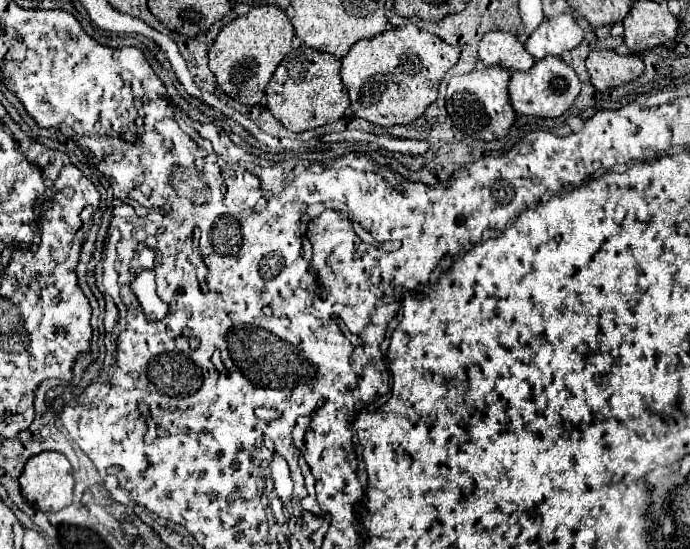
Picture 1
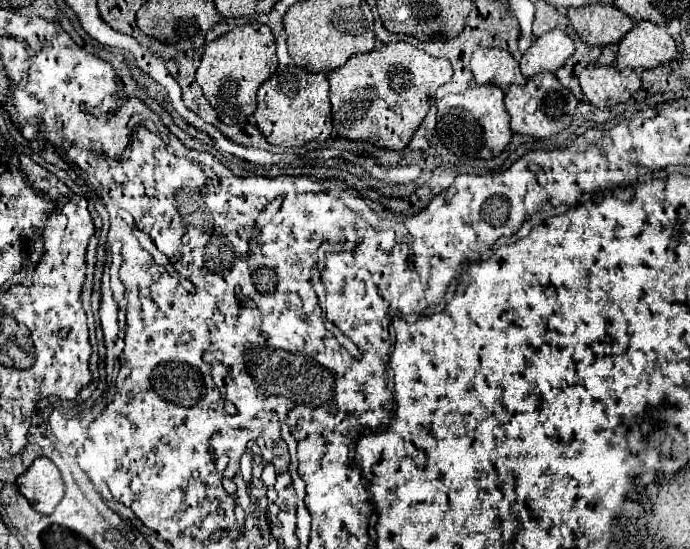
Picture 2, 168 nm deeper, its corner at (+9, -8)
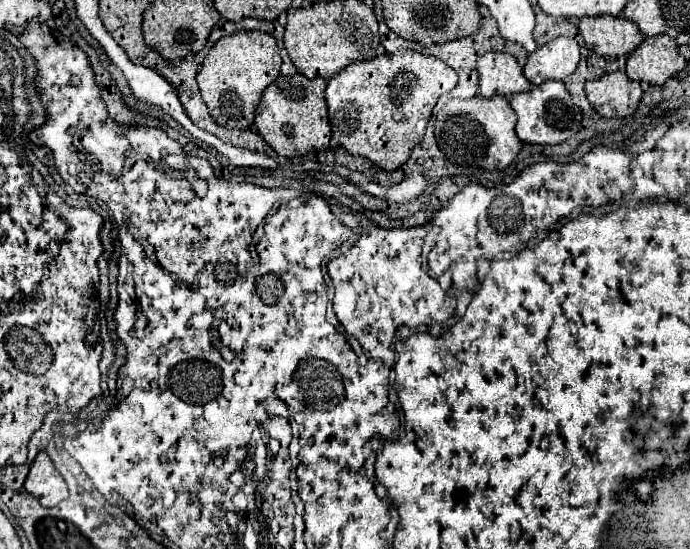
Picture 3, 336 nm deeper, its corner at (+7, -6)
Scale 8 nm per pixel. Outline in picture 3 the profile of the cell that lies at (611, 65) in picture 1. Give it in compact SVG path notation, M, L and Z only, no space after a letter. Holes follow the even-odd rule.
M615 71L587 81L585 93L595 111L609 119L631 115L639 105L643 89L639 81L631 81L623 71Z

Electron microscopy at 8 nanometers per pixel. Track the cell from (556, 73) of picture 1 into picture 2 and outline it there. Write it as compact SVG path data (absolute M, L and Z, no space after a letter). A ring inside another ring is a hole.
M541 73L529 79L525 87L509 87L509 91L505 93L505 105L511 115L511 129L515 133L531 137L551 137L571 125L577 99L557 81L553 73Z

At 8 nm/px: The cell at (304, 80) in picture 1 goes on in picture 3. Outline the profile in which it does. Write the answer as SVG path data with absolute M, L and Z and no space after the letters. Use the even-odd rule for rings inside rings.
M301 73L283 77L279 75L271 85L279 85L281 95L285 97L271 97L269 89L263 91L261 103L255 113L255 127L259 135L275 149L277 155L293 157L303 155L309 151L327 149L331 141L331 129L327 121L327 103L325 103L325 79L307 79Z

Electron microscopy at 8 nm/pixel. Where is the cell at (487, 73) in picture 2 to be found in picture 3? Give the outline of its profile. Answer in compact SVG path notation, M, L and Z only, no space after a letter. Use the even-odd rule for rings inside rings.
M485 53L477 61L477 71L483 97L509 97L513 93L531 89L531 83L525 79L519 63L509 53Z

